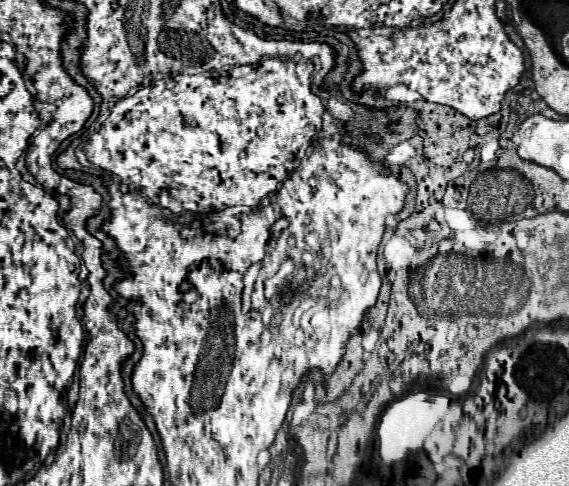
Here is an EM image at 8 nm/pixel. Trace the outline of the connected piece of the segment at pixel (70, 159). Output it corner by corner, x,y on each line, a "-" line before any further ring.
67,148
65,152
61,152
59,156
57,156
57,166
61,168
61,170
80,170
81,165
75,155
75,151
71,150
71,148

